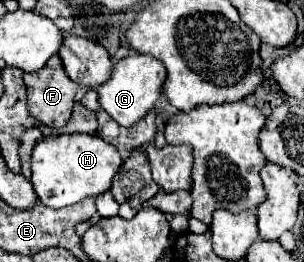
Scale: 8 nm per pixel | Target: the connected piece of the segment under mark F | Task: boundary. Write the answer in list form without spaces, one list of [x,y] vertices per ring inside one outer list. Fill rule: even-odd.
[[[49,58],[37,74],[25,74],[23,80],[27,86],[29,114],[37,118],[37,124],[61,130],[71,116],[73,96],[77,92],[77,82],[65,74],[61,58]]]

